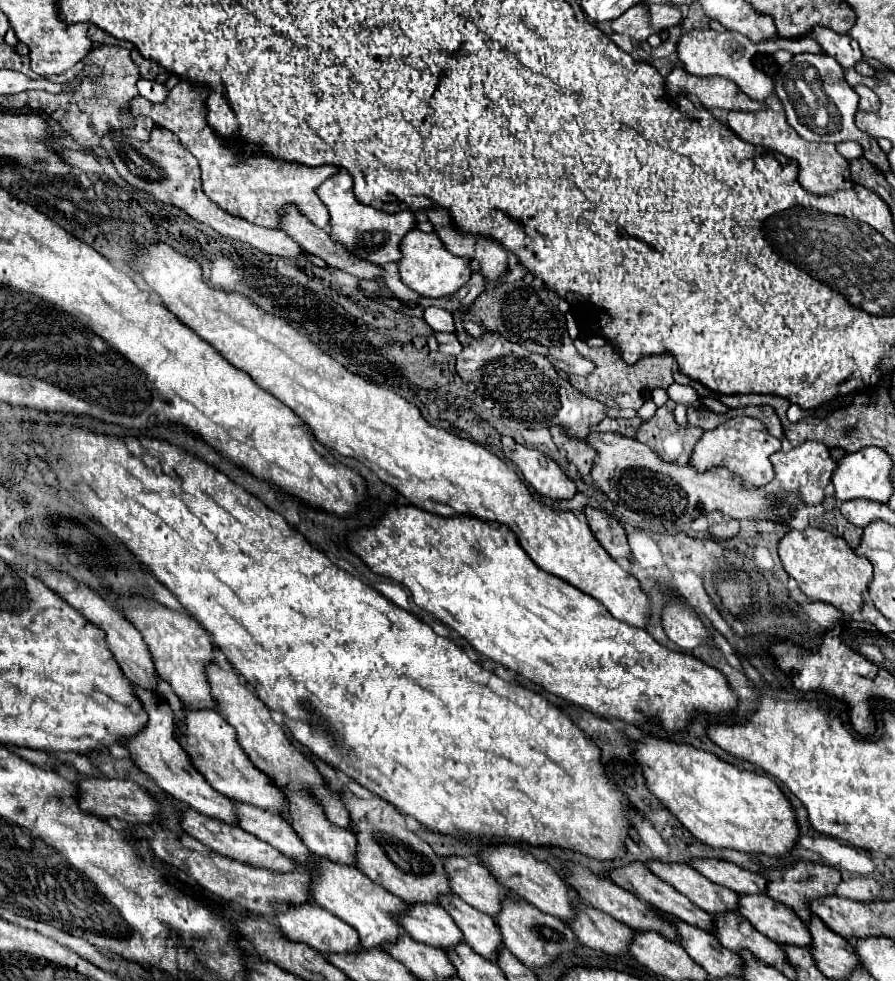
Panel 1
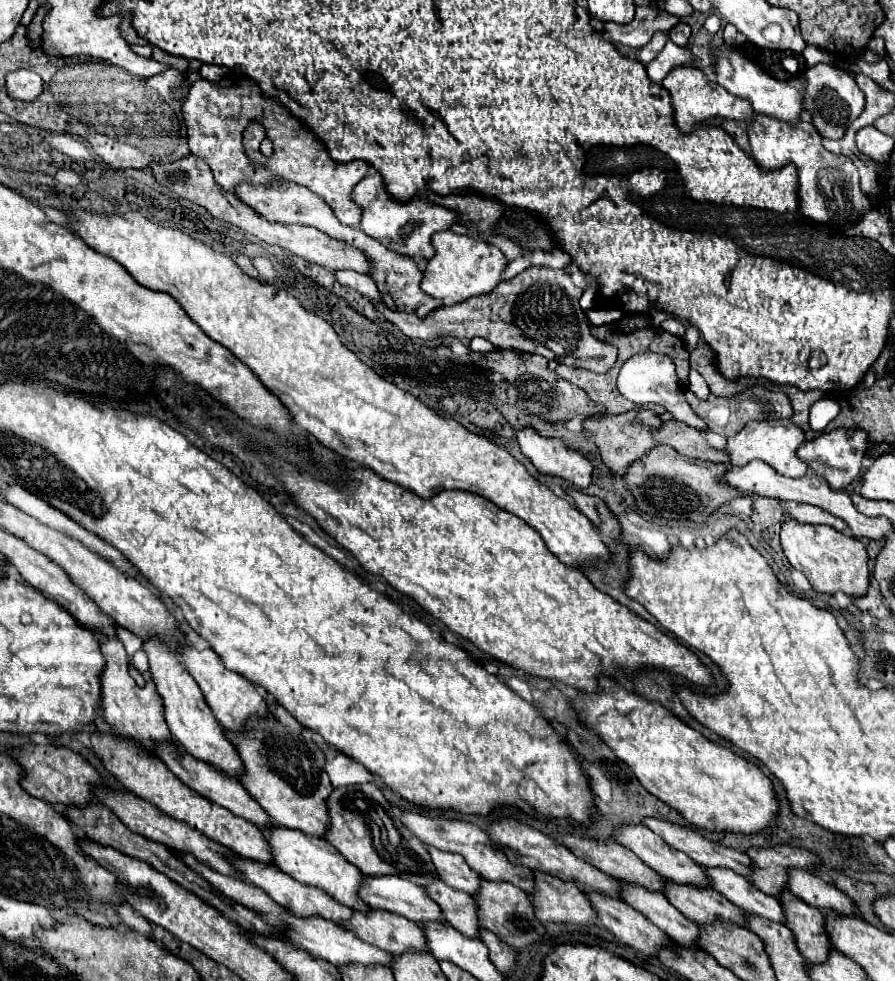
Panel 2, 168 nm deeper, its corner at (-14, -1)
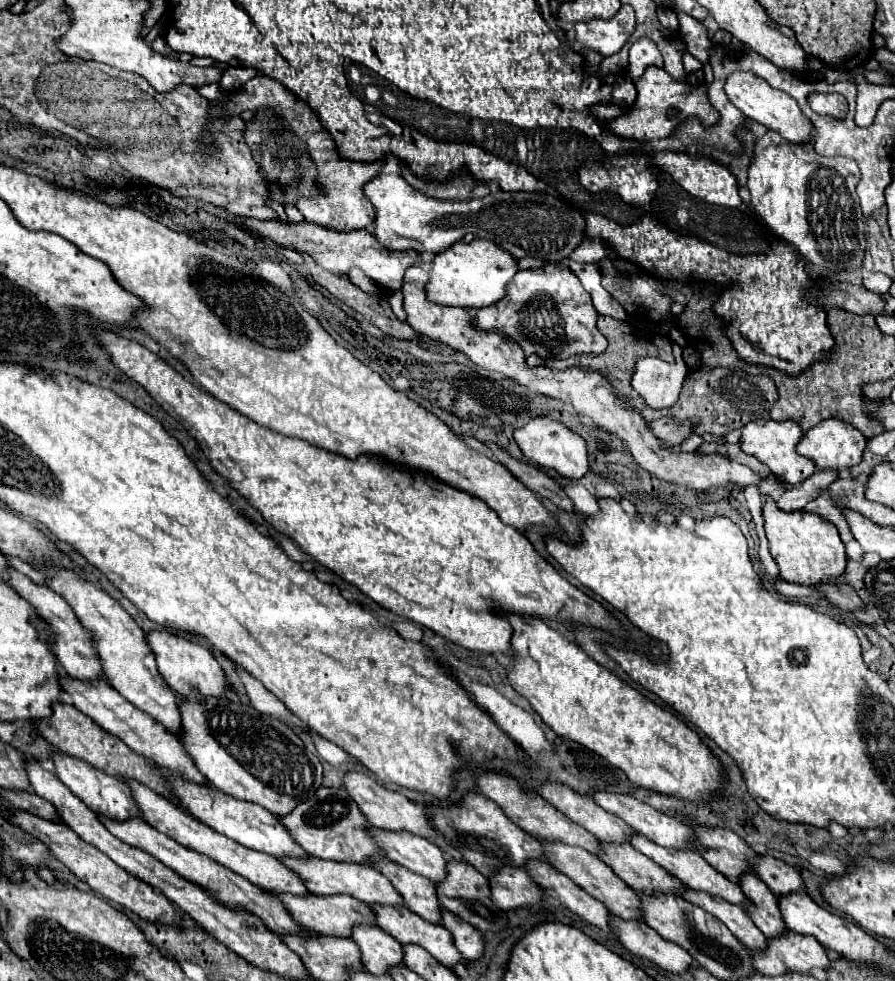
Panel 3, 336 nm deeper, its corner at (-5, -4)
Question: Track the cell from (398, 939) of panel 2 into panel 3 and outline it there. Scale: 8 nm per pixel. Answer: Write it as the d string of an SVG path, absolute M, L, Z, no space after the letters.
M277 894L277 898L283 900L285 908L291 912L291 916L301 922L311 932L323 934L323 936L335 936L335 938L351 938L351 930L357 924L375 924L375 912L369 904L359 902L357 898L337 894L337 896L291 896L291 894Z

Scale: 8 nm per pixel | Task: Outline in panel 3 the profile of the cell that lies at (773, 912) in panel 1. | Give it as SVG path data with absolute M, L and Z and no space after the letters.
M635 834L635 836L631 838L631 846L633 846L635 850L639 850L641 854L645 854L647 858L655 860L659 866L663 866L669 874L673 874L675 878L679 878L679 880L681 880L685 886L689 886L691 890L699 890L699 892L705 892L705 894L711 894L711 896L719 896L719 898L723 898L723 900L727 900L727 902L731 902L731 904L739 904L739 906L743 906L743 908L751 906L751 902L745 900L743 890L741 890L737 884L733 884L733 882L729 882L727 878L723 878L723 874L719 874L699 852L663 848L663 846L657 846L657 844L653 844L651 840L647 840L645 836L639 836L639 834Z

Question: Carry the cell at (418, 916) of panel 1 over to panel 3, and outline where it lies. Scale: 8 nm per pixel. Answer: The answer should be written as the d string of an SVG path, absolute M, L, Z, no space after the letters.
M285 858L283 860L285 866L289 866L291 870L295 870L303 884L319 896L333 896L333 894L347 894L353 898L359 898L361 902L367 902L369 906L381 904L381 906L403 906L405 902L399 900L399 892L395 890L395 886L391 886L391 882L387 882L387 878L383 878L383 874L379 874L379 870L371 868L371 866L363 866L363 864L345 864L345 862L333 862L333 860L321 860L321 858L307 858L307 860L295 860L295 858Z

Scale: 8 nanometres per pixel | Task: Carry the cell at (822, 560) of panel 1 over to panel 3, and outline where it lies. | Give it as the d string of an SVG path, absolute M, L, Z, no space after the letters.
M767 496L767 504L763 506L765 532L769 540L771 556L779 566L779 574L783 580L801 586L819 586L831 578L839 578L847 566L845 544L839 538L837 528L831 522L821 520L809 512L781 512L777 510L771 496Z

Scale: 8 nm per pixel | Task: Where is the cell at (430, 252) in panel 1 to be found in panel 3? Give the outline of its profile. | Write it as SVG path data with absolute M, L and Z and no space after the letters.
M471 240L469 244L455 242L447 250L435 254L433 272L427 280L427 298L441 306L485 308L505 296L505 284L519 272L517 260L487 240Z

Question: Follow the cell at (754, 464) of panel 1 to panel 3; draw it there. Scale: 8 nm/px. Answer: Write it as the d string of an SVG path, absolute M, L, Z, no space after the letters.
M757 420L757 422L749 422L747 426L743 426L743 434L741 434L741 450L745 454L755 456L759 462L763 462L765 466L769 466L769 470L783 478L789 484L799 484L805 478L809 478L817 468L811 460L799 456L795 452L797 442L801 440L803 432L799 428L799 424L795 424L793 420L787 422L775 422L775 420Z

